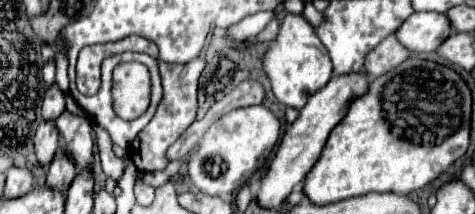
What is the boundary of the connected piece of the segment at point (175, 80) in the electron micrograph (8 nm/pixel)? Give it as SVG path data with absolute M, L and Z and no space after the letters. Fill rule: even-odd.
M198 56L188 64L164 64L160 62L160 74L162 74L162 84L164 84L164 98L162 104L158 106L154 118L150 124L136 136L130 156L136 162L138 170L144 172L156 172L164 170L168 160L166 160L166 150L184 134L184 130L196 120L198 104L198 86L200 86L200 76L204 70L204 58Z

